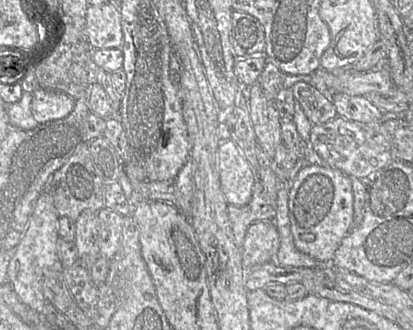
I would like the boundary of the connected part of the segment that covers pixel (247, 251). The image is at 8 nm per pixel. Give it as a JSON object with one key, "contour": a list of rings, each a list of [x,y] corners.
{"contour":[[[273,221],[251,225],[241,247],[244,266],[253,267],[270,263],[280,247],[280,235]]]}

